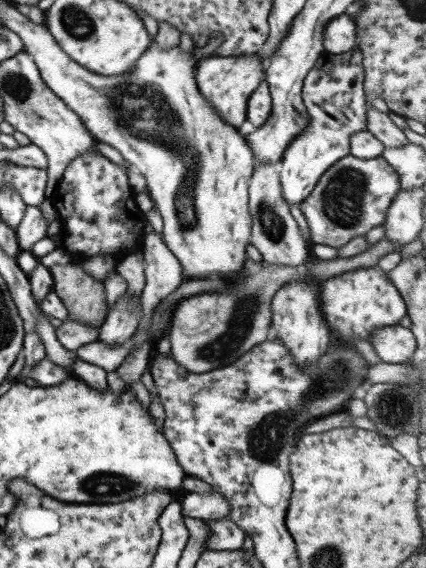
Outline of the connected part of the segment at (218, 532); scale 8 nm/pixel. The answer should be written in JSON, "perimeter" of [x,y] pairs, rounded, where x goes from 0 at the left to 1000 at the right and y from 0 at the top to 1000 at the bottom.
{"perimeter":[[[538,912],[479,917],[491,938],[477,954],[481,968],[554,968],[573,954],[573,935]]]}

